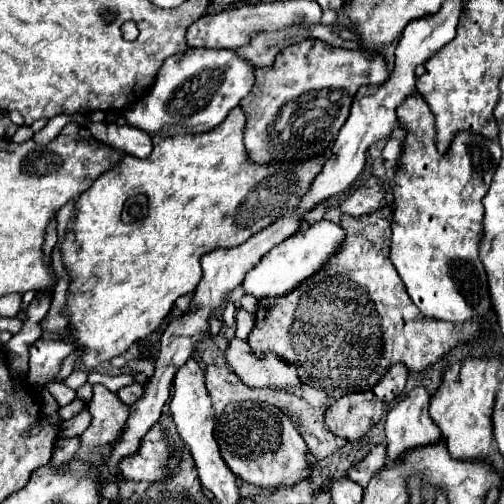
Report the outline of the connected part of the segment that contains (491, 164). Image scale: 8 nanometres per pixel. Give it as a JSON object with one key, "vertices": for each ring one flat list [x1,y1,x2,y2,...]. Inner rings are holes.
{"vertices":[[412,94,406,102,400,104,398,122,408,130,408,134,404,138,404,152,398,160,400,166,390,184,394,194,394,220,392,220,392,246,390,246,392,264,396,266,408,290,408,296,424,316,452,324,492,318,494,310,490,304,488,276,478,258,484,228,484,206,480,200,486,196,490,188,490,180,496,172,496,164,500,162,502,148,498,140,490,140,470,132,460,132,460,136,454,138,450,152,446,156,440,156,436,150,436,124,432,112,418,94]]}

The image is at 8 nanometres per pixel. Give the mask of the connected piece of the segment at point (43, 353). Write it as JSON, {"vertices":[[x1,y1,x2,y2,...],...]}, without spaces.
{"vertices":[[38,338,34,346,30,346,30,374,26,382,34,386,44,386,46,382,54,380,64,358,75,348,75,344,69,344,60,338]]}

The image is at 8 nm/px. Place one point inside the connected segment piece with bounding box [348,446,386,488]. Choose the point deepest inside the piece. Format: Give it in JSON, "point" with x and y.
{"point":[362,473]}

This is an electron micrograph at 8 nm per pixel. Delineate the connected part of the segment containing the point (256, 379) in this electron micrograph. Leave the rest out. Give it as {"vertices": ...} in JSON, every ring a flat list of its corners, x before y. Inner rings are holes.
{"vertices":[[232,338,226,350,226,358,234,372,242,378,242,382,250,388,270,388,270,390,286,390,286,392,300,392,302,380,294,364,266,354,264,360,258,360,246,340]]}

